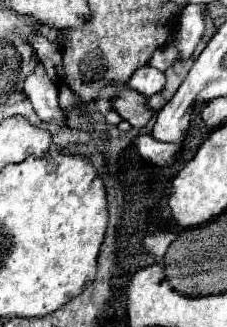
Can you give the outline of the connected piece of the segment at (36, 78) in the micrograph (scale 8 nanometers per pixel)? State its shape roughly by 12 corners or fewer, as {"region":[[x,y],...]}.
{"region":[[42,65],[22,91],[44,123],[64,121],[57,86]]}

